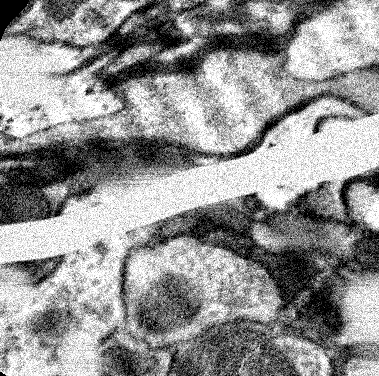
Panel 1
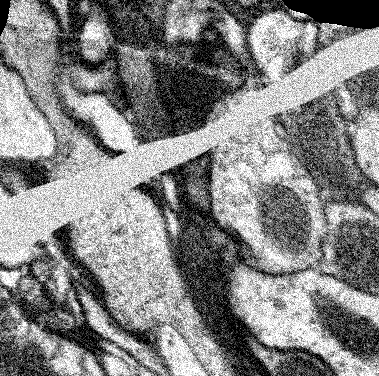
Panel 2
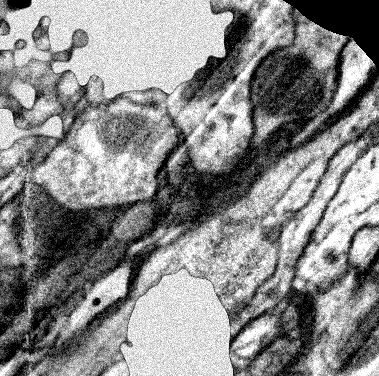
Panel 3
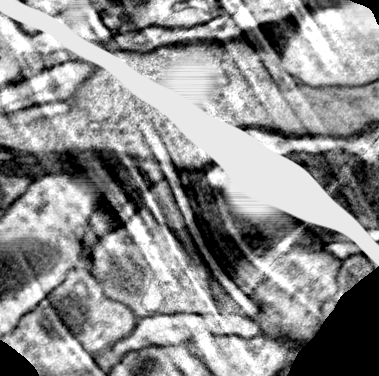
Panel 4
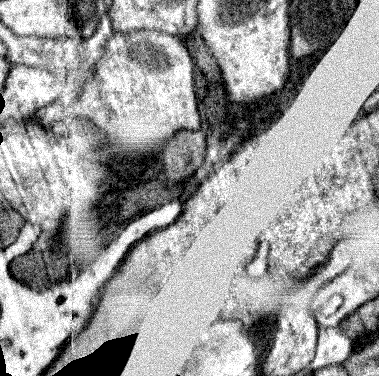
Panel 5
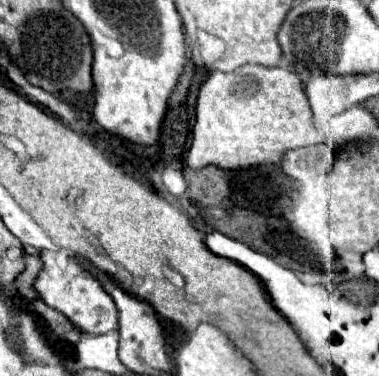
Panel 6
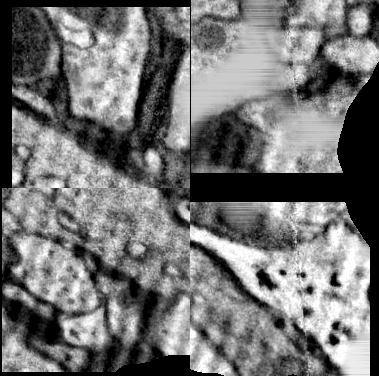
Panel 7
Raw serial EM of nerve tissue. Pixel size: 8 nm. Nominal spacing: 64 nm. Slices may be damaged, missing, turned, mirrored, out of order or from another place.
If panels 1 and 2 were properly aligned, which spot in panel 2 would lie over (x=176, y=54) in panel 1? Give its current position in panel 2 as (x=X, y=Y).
(x=91, y=284)

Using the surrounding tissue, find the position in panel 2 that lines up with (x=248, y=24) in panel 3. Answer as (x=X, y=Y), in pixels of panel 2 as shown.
(x=371, y=365)

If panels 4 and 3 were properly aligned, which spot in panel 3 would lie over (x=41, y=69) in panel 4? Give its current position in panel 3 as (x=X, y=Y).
(x=326, y=220)

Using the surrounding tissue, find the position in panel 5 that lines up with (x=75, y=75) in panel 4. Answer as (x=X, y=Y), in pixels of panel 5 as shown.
(x=370, y=197)

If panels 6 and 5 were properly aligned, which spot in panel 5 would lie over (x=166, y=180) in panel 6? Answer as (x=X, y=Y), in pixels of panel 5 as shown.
(x=221, y=145)

